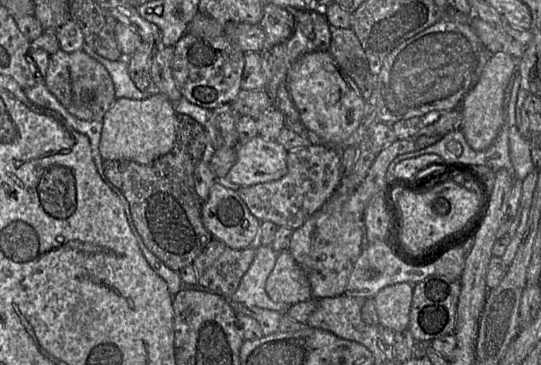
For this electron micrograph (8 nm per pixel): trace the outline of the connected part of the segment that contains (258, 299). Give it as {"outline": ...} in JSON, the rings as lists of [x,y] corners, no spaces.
{"outline":[[[258,246],[254,260],[242,276],[235,292],[231,294],[230,302],[285,313],[291,305],[272,301],[265,290],[266,280],[277,256],[278,253],[271,246]]]}

